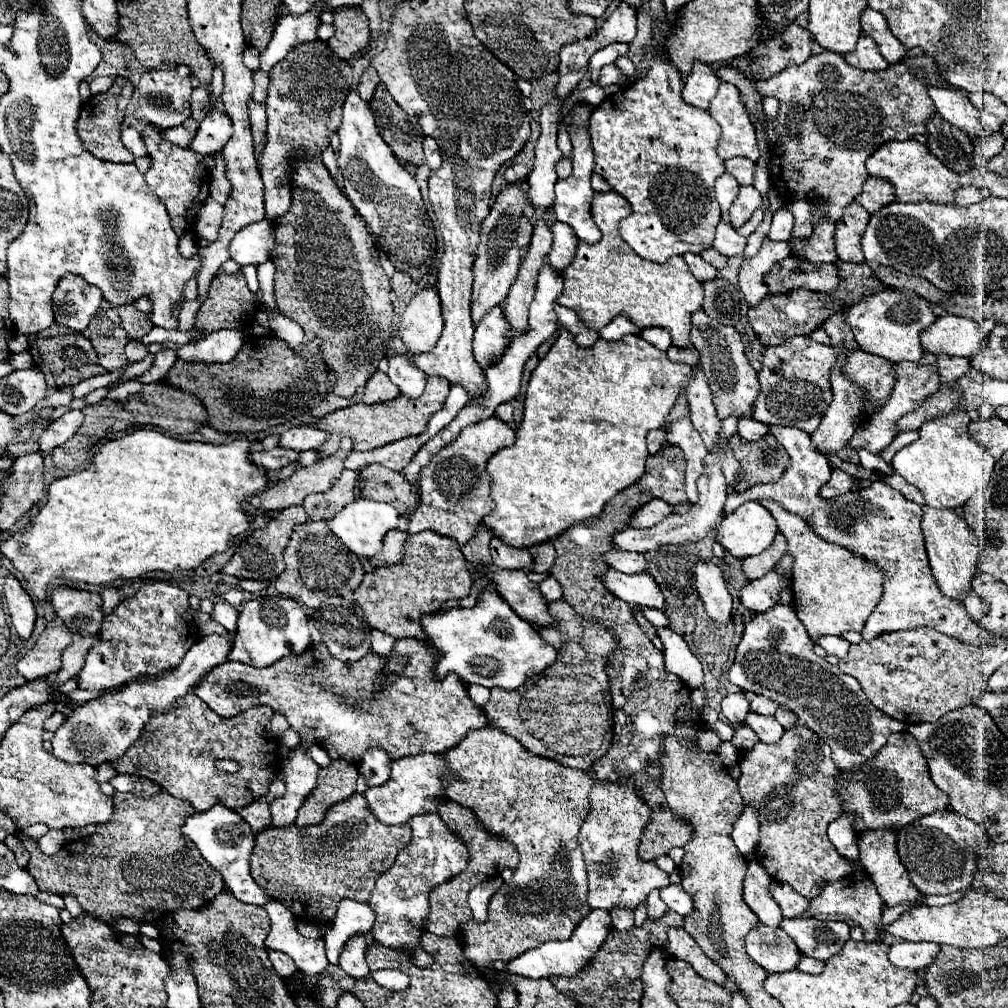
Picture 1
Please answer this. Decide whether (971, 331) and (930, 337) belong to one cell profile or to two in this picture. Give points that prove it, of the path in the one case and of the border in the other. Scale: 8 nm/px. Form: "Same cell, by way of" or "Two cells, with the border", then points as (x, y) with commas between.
Same cell, by way of (950, 340)

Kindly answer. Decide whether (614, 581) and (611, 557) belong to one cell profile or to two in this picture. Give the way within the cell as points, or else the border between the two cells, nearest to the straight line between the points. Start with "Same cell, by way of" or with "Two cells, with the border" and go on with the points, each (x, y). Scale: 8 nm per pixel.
Two cells, with the border (610, 569), (615, 569), (619, 572), (623, 572), (623, 574), (630, 575), (643, 572), (648, 573)

